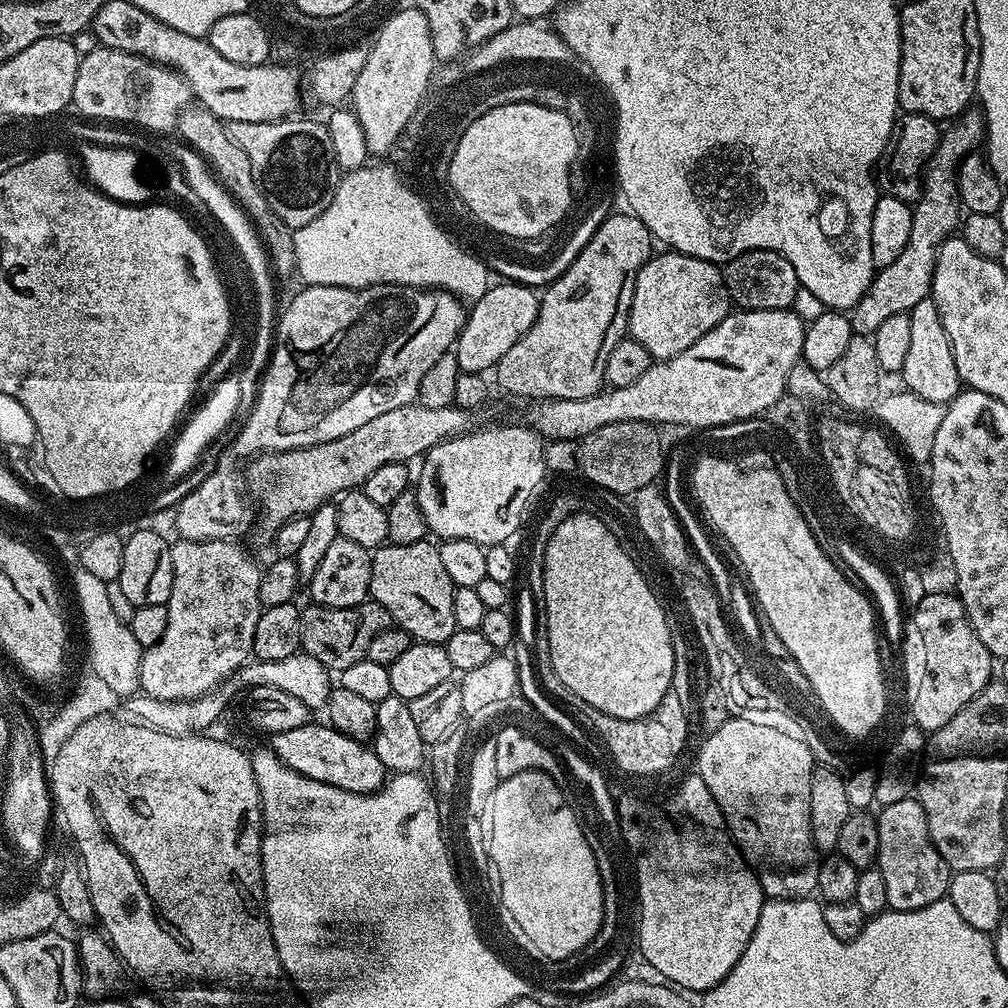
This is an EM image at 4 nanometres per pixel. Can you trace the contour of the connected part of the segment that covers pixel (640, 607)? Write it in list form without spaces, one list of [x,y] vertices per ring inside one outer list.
[[[583,510],[566,518],[554,530],[549,545],[546,546],[544,578],[550,662],[554,674],[558,674],[560,681],[566,686],[570,686],[572,693],[578,694],[578,698],[582,698],[582,702],[590,702],[590,706],[594,706],[614,718],[626,718],[627,720],[642,718],[649,716],[654,710],[654,706],[658,706],[658,702],[662,702],[662,698],[673,687],[672,675],[675,670],[674,632],[673,629],[668,627],[667,619],[664,617],[664,607],[652,591],[651,583],[648,580],[644,581],[639,566],[628,557],[627,550],[620,545],[622,543],[621,537],[615,536],[603,519],[600,521],[598,517],[591,516],[589,512]]]

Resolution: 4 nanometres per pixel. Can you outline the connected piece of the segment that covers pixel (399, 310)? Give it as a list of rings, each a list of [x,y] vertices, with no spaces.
[[[310,284],[301,289],[301,292],[285,308],[283,305],[275,323],[276,335],[272,345],[272,355],[268,357],[264,379],[260,381],[260,393],[256,405],[249,416],[243,417],[241,433],[231,446],[231,451],[237,452],[240,456],[255,458],[265,452],[285,452],[295,448],[309,448],[315,444],[334,442],[334,438],[342,438],[342,434],[350,434],[350,430],[358,430],[358,426],[366,426],[366,422],[380,417],[381,414],[398,410],[398,406],[413,403],[420,395],[422,377],[425,376],[426,370],[430,370],[430,366],[434,366],[438,358],[449,355],[453,351],[456,337],[464,329],[465,301],[458,296],[453,296],[451,292],[441,292],[438,288],[411,288],[401,284],[372,284],[368,288],[343,288]]]

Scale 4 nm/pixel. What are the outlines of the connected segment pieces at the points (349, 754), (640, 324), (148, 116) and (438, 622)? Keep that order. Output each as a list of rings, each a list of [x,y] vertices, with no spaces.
[[[309,722],[298,730],[286,730],[271,737],[270,748],[290,770],[326,786],[338,786],[354,794],[377,792],[385,782],[386,770],[378,754],[365,741],[355,740],[327,723]]]
[[[664,250],[661,256],[649,256],[642,270],[638,270],[628,315],[628,332],[631,339],[646,346],[653,361],[669,360],[694,346],[702,334],[714,330],[718,322],[728,317],[729,311],[728,287],[717,265],[681,252]]]
[[[99,46],[80,58],[71,107],[89,116],[87,119],[92,122],[115,122],[120,126],[141,124],[152,132],[171,133],[180,113],[189,107],[192,99],[186,81],[171,68],[122,50]]]
[[[431,539],[409,544],[385,543],[372,552],[370,596],[390,614],[395,627],[406,630],[413,641],[422,644],[447,644],[457,630],[454,622],[454,590],[450,574],[442,567],[442,554]]]

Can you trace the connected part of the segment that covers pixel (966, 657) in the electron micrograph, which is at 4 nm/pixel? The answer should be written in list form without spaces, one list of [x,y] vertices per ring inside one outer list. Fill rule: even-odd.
[[[929,591],[914,605],[912,617],[909,615],[903,625],[904,684],[908,687],[911,723],[925,734],[946,726],[994,676],[994,658],[982,646],[982,638],[974,634],[959,595],[949,592]]]

